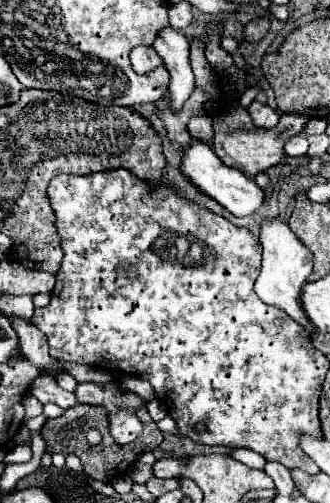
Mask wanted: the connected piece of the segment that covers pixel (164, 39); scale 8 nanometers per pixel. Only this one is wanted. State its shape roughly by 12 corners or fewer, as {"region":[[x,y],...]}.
{"region":[[169,27],[153,47],[171,73],[167,107],[179,107],[195,87],[189,41]]}

